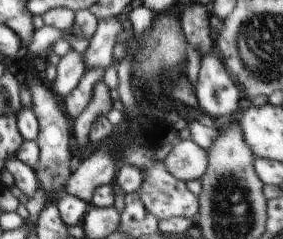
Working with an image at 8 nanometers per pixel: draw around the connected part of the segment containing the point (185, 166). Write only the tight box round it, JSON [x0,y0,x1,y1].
[165,140,209,182]

